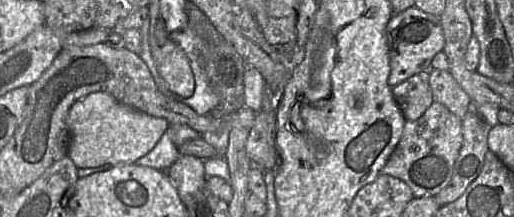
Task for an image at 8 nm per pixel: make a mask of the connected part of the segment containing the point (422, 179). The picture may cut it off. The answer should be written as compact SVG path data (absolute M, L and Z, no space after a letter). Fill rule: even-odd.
M434 102L419 119L405 122L402 137L380 174L390 175L403 181L411 189L414 198L436 196L450 182L462 139L462 120L444 105Z

